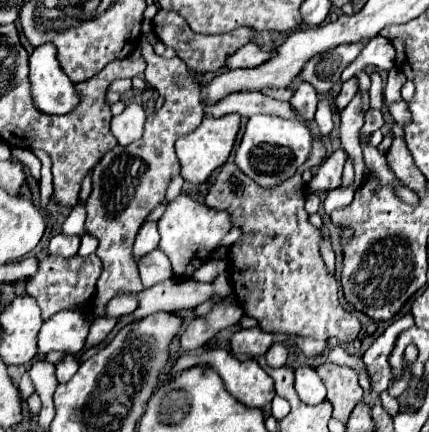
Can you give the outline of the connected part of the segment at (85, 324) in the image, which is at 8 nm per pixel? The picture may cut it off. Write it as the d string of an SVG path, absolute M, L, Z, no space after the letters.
M60 310L44 320L38 332L38 354L46 356L50 350L78 354L94 322L94 314L86 310Z

